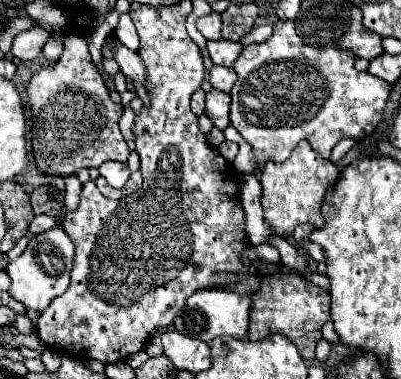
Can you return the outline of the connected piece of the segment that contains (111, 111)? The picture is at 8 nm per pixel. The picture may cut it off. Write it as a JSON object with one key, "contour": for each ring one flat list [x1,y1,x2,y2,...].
{"contour":[[80,32,64,38,60,60,40,68,26,82,26,92,30,104,46,104,42,112,32,112,32,154,40,174,72,176,80,168,94,168,106,160,128,160,130,150,118,128,122,104,112,102]]}

